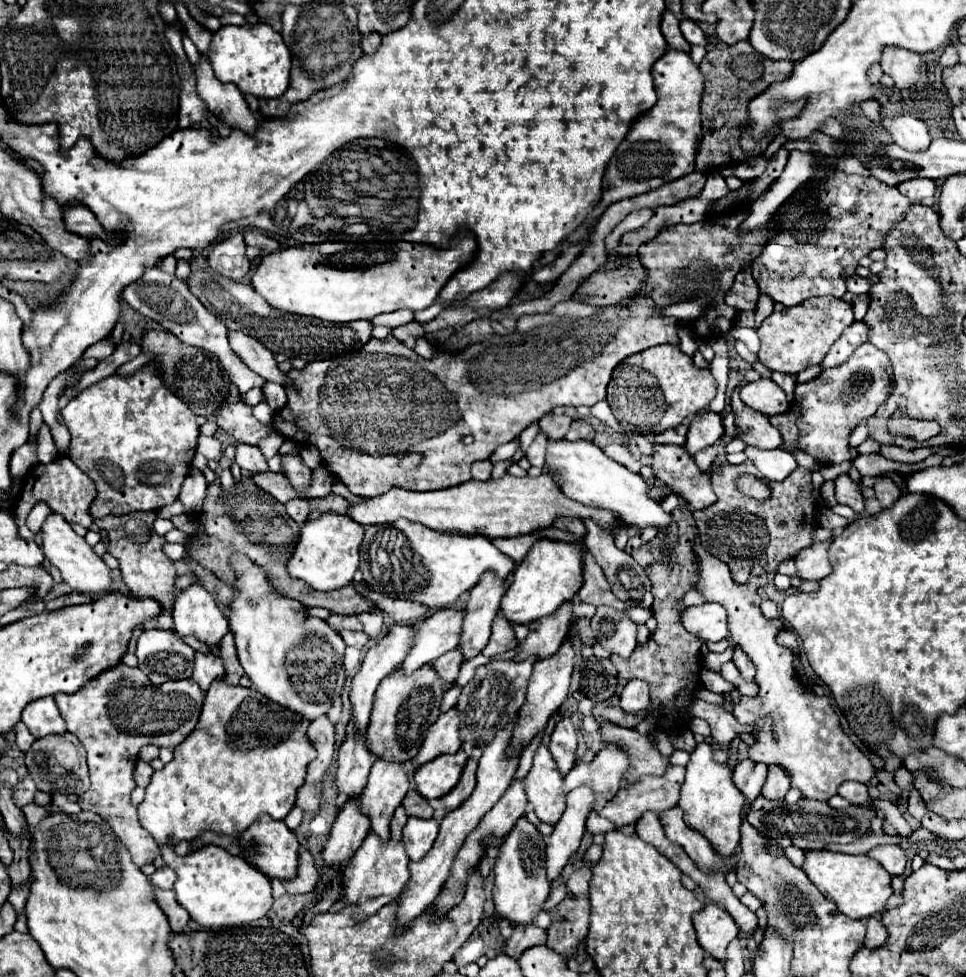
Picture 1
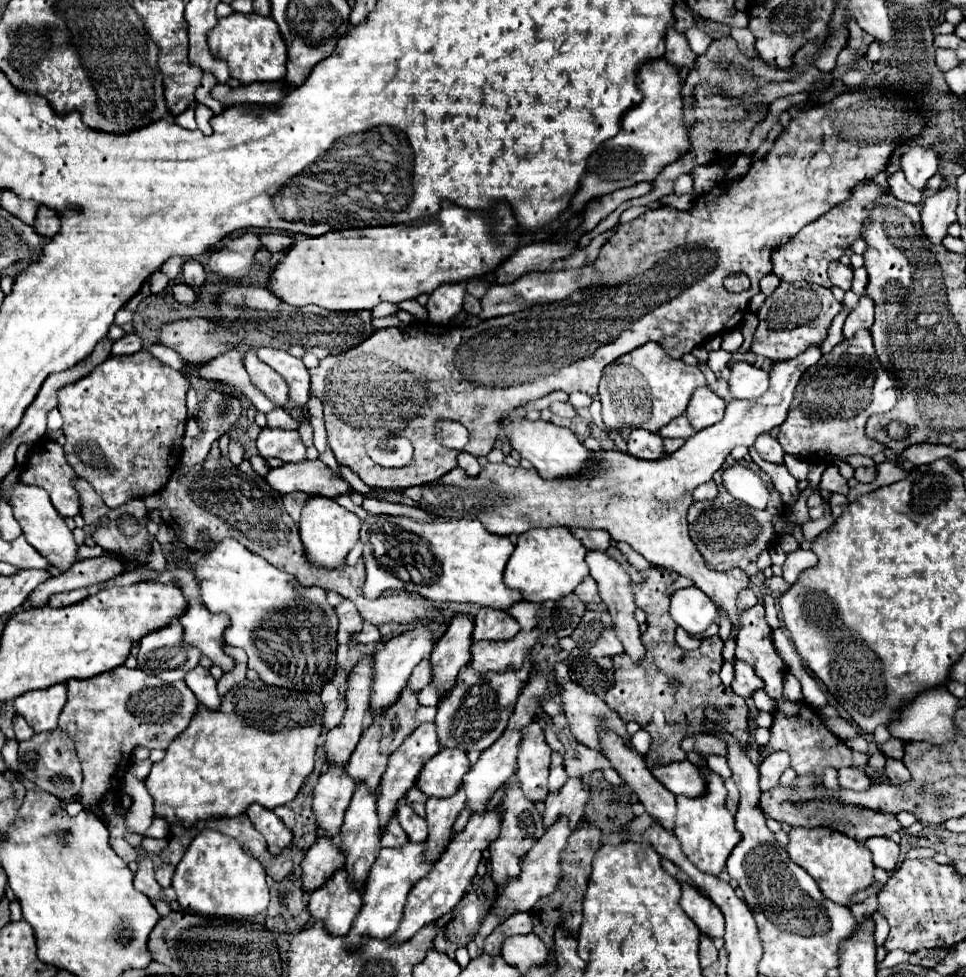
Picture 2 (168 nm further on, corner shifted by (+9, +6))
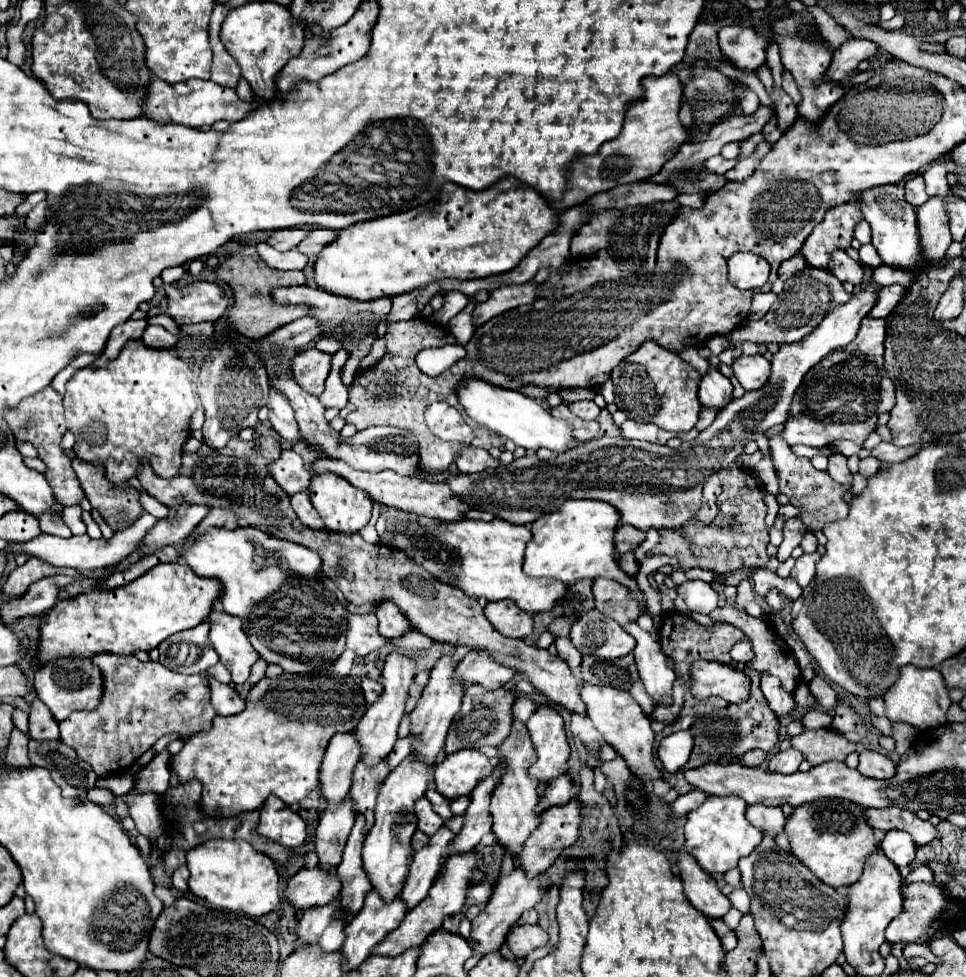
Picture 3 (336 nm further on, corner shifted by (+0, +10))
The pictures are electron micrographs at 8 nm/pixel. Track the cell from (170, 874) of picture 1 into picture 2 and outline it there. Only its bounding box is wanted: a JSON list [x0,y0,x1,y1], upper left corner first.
[156,863,174,887]

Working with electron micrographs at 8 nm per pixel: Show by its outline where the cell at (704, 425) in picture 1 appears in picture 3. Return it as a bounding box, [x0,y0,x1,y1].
[699,367,731,407]

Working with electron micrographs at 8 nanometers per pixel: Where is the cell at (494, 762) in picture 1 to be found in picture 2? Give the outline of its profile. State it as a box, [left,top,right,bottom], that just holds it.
[346,841,434,949]

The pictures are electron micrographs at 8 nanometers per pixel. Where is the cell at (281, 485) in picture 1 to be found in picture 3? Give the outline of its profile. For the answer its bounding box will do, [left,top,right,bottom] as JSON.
[313,459,471,521]

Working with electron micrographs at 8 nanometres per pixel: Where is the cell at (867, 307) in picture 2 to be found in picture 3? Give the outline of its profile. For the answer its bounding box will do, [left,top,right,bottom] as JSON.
[869,285,907,319]

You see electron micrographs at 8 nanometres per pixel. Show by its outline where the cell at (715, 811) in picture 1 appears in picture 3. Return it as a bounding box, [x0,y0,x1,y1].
[685,797,763,875]

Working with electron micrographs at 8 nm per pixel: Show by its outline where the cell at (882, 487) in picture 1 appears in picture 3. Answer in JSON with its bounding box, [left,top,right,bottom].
[859,457,881,477]

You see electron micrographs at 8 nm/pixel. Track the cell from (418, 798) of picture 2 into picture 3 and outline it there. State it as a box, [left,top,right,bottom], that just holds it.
[425,791,453,819]

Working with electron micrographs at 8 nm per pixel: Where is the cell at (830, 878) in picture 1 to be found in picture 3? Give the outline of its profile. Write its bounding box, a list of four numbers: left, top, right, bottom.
[785,799,877,887]

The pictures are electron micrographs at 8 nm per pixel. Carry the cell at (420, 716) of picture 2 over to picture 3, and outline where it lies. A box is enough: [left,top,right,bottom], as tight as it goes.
[388,736,411,771]

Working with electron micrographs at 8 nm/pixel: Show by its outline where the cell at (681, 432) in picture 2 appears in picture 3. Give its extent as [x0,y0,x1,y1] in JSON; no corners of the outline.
[695,407,719,431]

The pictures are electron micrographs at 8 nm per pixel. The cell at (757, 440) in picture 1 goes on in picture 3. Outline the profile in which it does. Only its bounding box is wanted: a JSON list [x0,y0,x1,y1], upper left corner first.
[771,435,851,529]

